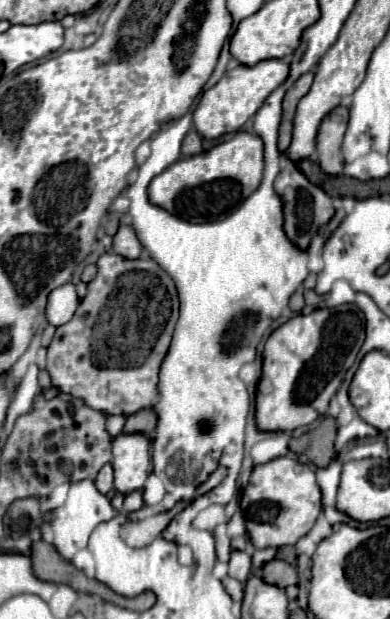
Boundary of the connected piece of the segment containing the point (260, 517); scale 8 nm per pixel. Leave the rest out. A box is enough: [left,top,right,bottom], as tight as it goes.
[241,457,323,549]

